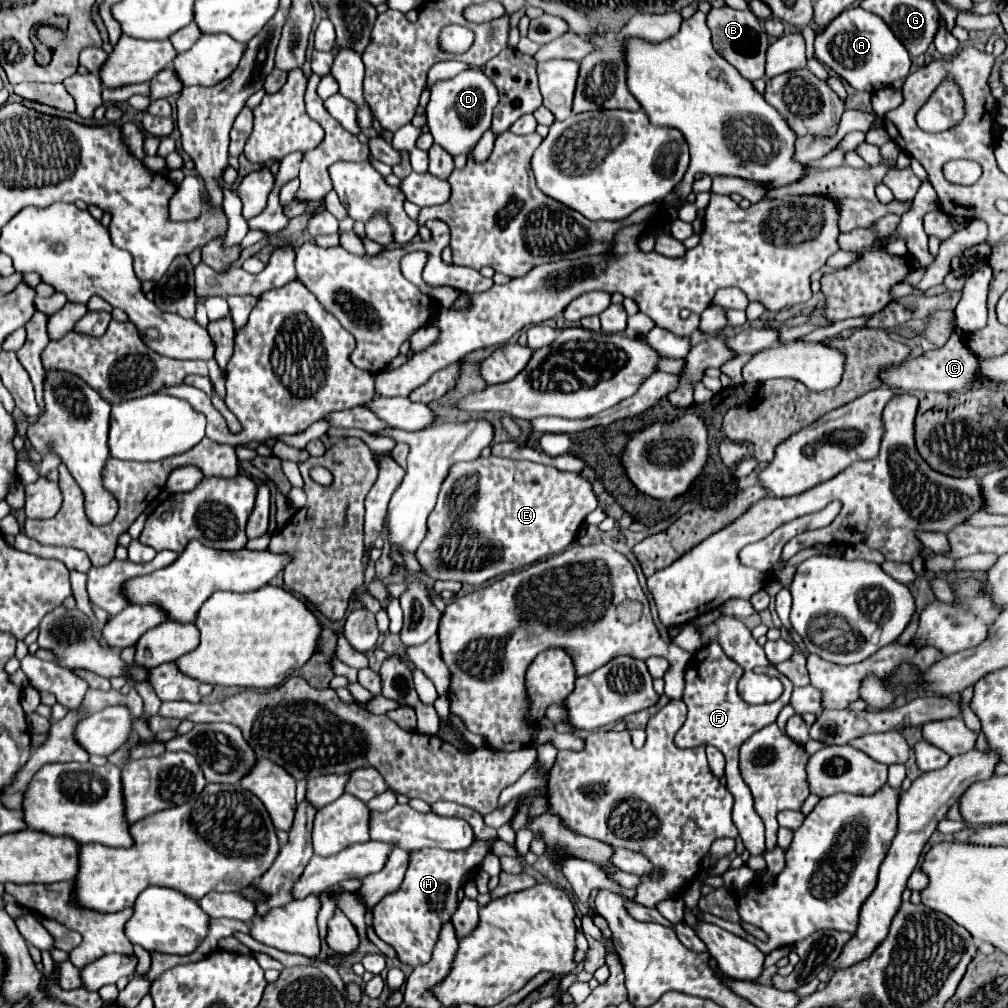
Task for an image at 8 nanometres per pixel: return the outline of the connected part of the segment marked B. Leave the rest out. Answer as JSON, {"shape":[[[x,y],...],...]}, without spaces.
{"shape":[[[730,6],[712,8],[706,16],[706,24],[712,32],[712,44],[722,58],[726,58],[750,82],[754,82],[756,78],[764,78],[764,54],[768,48],[768,36],[762,28],[762,22],[750,10],[734,10]]]}

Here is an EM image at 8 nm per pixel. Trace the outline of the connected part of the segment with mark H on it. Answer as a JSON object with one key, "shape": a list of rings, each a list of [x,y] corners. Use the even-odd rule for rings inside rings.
{"shape":[[[434,802],[434,804],[430,804],[430,810],[434,814],[454,816],[454,818],[462,818],[462,820],[470,822],[470,826],[474,830],[474,844],[464,852],[426,850],[426,848],[410,852],[410,862],[408,862],[408,870],[406,870],[402,888],[398,892],[394,892],[394,896],[386,896],[386,900],[382,900],[382,904],[378,904],[378,908],[374,908],[374,912],[372,912],[374,914],[374,932],[396,950],[398,960],[402,964],[412,966],[412,968],[426,964],[430,960],[434,944],[440,934],[440,928],[446,922],[450,922],[452,914],[458,908],[456,892],[462,888],[462,882],[470,872],[472,874],[478,872],[484,856],[490,852],[492,840],[496,840],[496,830],[486,826],[482,822],[482,816],[478,816],[478,812],[474,812],[472,808],[458,806],[454,802]]]}

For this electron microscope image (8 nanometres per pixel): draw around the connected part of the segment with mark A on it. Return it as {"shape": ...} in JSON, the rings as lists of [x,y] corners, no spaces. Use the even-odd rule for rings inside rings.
{"shape":[[[860,6],[844,10],[836,16],[814,40],[816,60],[834,70],[854,90],[876,92],[890,86],[894,80],[904,80],[910,72],[910,56],[902,42],[890,32],[884,20]]]}

